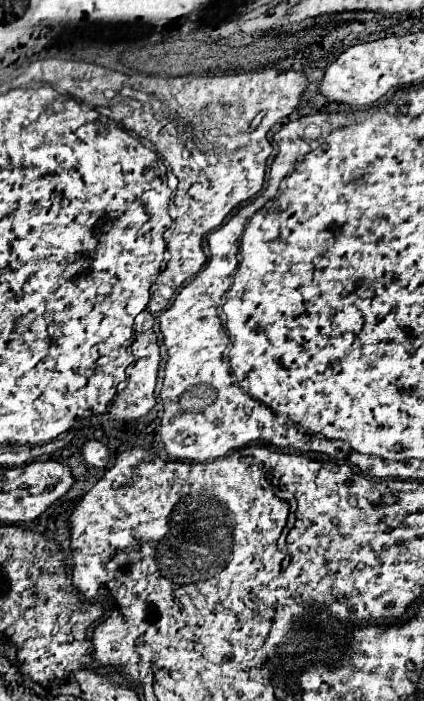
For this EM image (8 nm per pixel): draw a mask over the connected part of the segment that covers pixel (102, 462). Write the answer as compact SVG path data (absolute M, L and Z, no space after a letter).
M89 440L89 442L85 442L85 446L83 446L83 458L85 458L85 462L91 464L91 466L101 466L101 468L105 468L105 466L109 464L109 448L103 446L103 444L97 442L97 440Z

